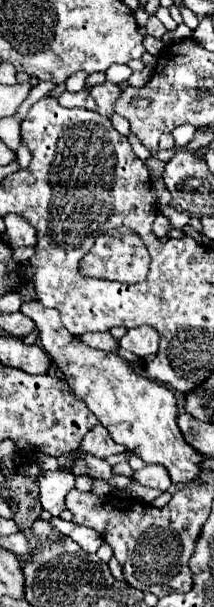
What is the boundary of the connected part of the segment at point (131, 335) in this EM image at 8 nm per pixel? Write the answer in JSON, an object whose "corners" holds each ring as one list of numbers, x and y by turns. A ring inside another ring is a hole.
{"corners":[[139,326,139,328,131,328,121,338,119,344,121,344,121,348,133,352,139,358,147,358,151,354,157,354,159,334,157,334,157,330,153,330,149,326]]}

